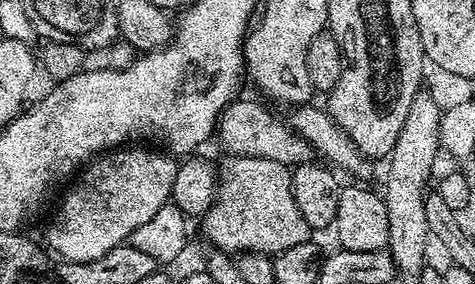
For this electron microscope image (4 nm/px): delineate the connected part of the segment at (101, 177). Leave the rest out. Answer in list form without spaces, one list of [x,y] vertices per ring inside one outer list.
[[[124,146],[119,150],[109,150],[93,159],[83,169],[84,177],[64,196],[64,205],[60,213],[52,220],[48,228],[47,247],[57,256],[71,261],[76,266],[91,265],[94,260],[101,260],[110,250],[120,247],[127,241],[128,235],[138,226],[143,226],[148,219],[154,218],[158,210],[169,203],[178,167],[171,155],[163,151],[151,152],[148,146]]]

